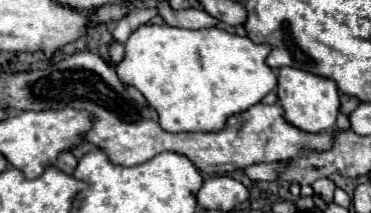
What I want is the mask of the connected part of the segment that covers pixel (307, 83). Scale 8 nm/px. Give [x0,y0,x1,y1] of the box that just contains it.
[277,67,339,133]

